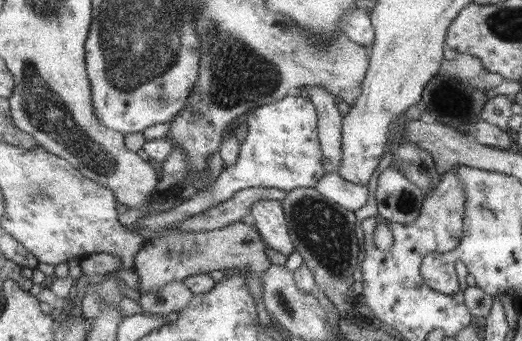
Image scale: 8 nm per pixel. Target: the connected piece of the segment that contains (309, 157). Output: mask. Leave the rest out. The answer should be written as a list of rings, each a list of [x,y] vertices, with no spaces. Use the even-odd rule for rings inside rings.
[[[296,92],[272,104],[253,109],[246,119],[247,134],[239,146],[236,162],[222,169],[215,181],[197,192],[192,198],[164,212],[147,214],[139,218],[135,227],[126,228],[142,238],[149,238],[155,230],[167,228],[189,216],[200,214],[218,203],[228,200],[235,192],[246,188],[278,188],[289,190],[310,188],[325,174],[320,161],[319,140],[316,130],[317,114],[309,99]]]

